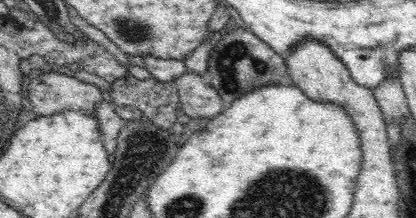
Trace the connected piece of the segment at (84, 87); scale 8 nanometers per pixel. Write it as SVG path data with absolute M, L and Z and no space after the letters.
M42 74L30 84L32 106L43 116L60 110L94 113L94 105L103 100L101 90L90 83L66 78L66 74Z

